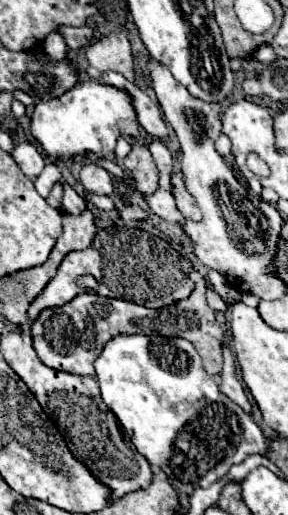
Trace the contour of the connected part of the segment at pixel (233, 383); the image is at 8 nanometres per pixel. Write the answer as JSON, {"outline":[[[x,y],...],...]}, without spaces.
{"outline":[[[224,345],[224,369],[222,369],[222,375],[220,375],[220,389],[226,397],[230,397],[234,403],[238,403],[244,411],[252,413],[252,407],[250,407],[248,397],[244,393],[244,385],[238,377],[234,355],[226,345]]]}

